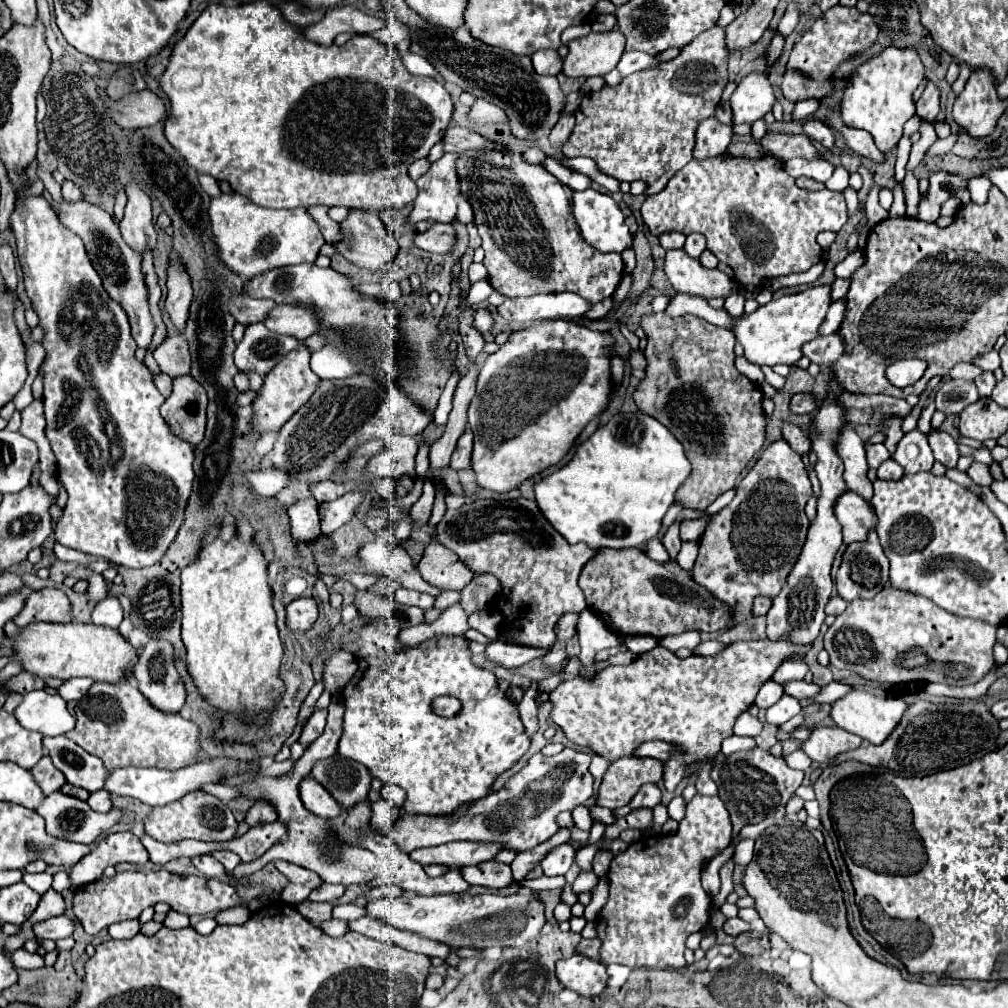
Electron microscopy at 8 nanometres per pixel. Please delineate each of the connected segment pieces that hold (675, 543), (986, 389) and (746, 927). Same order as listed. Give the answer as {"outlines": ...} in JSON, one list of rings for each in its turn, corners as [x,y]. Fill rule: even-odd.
{"outlines":[[[[673,522],[671,528],[665,532],[665,538],[663,538],[663,544],[671,556],[671,560],[677,560],[679,556],[679,550],[681,550],[681,538],[679,538],[679,522]]],[[[983,372],[981,376],[977,376],[975,378],[975,386],[977,386],[977,390],[979,390],[979,396],[991,396],[991,390],[993,390],[993,386],[995,386],[995,376],[993,376],[993,372]]],[[[731,918],[731,920],[725,922],[723,930],[725,930],[727,934],[731,934],[731,936],[739,936],[739,934],[743,934],[743,932],[749,932],[749,930],[751,930],[751,924],[745,922],[745,920],[741,920],[741,918]]]]}

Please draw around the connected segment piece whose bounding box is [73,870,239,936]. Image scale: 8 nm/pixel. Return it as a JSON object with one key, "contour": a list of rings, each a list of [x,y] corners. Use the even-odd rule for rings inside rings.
{"contour":[[[151,870],[151,872],[117,872],[113,878],[99,878],[87,886],[75,890],[73,910],[85,928],[87,934],[95,936],[103,928],[109,928],[115,922],[139,918],[139,914],[147,906],[155,906],[157,902],[167,902],[175,912],[191,914],[207,914],[219,912],[235,906],[239,902],[235,890],[229,884],[219,880],[195,880],[195,876],[177,876],[167,870]]]}

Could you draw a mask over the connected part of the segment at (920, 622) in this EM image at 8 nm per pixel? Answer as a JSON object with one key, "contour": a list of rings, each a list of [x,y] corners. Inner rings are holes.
{"contour":[[[885,588],[881,590],[881,594],[873,596],[871,600],[853,600],[849,602],[847,610],[843,614],[837,616],[837,620],[833,622],[833,626],[829,626],[827,636],[825,636],[825,650],[831,656],[831,666],[839,668],[839,670],[851,670],[855,674],[859,674],[865,680],[877,680],[877,682],[889,682],[889,684],[905,684],[905,682],[943,682],[949,686],[967,686],[967,684],[977,684],[979,680],[983,680],[983,676],[987,672],[991,672],[995,668],[995,660],[993,660],[993,646],[995,646],[995,628],[985,624],[985,622],[977,622],[971,618],[961,618],[961,616],[953,616],[937,606],[933,606],[933,602],[929,604],[927,598],[921,596],[911,596],[911,594],[901,594],[901,590],[891,590]]]}

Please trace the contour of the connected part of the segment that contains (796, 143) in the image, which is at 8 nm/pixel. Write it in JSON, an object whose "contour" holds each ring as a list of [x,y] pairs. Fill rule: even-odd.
{"contour":[[[767,132],[765,138],[761,140],[761,146],[767,154],[779,156],[781,162],[787,162],[791,158],[805,158],[805,160],[821,158],[815,144],[805,134],[771,134],[771,132]]]}

